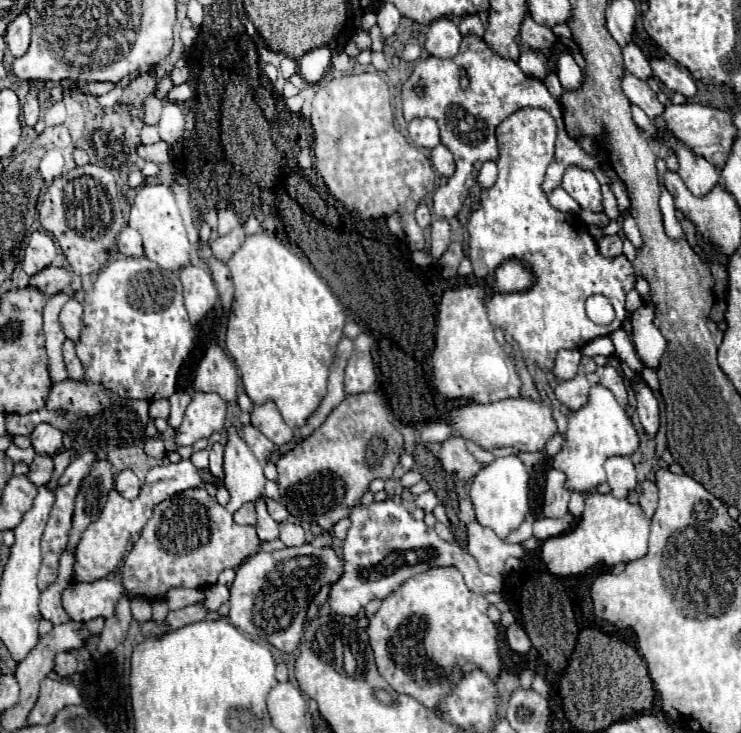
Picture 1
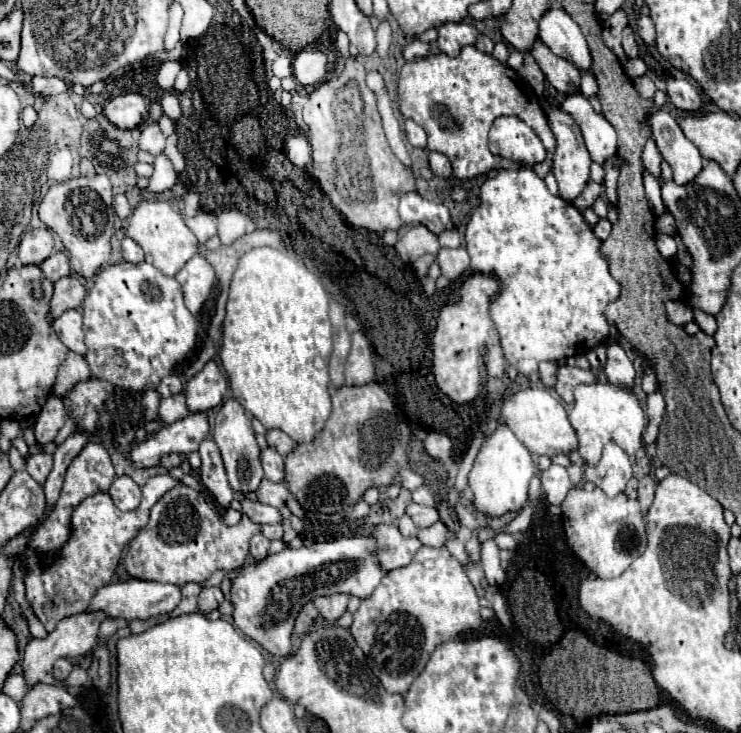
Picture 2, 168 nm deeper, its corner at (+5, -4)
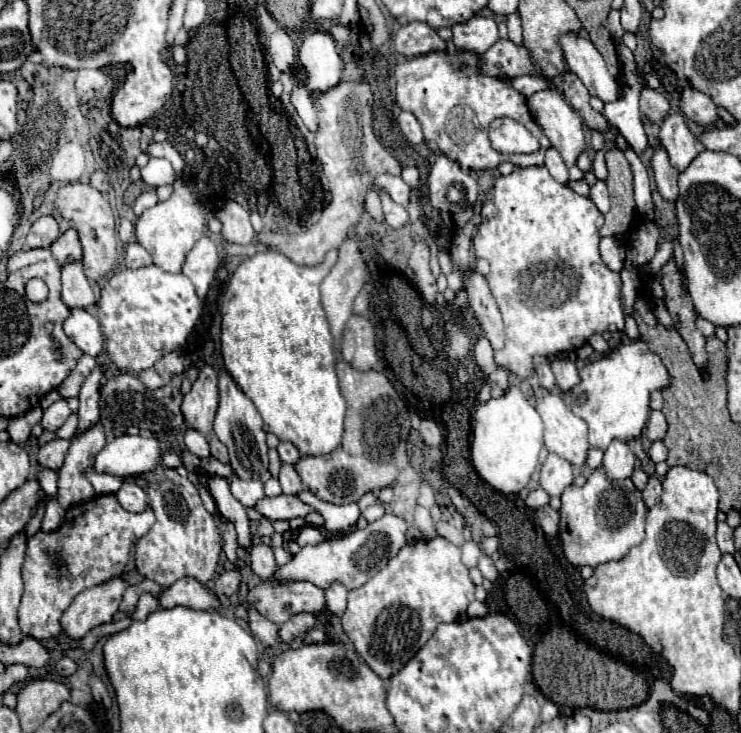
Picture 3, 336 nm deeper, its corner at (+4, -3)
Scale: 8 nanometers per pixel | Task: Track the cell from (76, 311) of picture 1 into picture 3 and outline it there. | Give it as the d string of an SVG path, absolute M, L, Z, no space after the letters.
M74 308L70 318L64 322L64 332L76 342L76 346L90 356L98 356L104 350L104 336L100 332L98 318L88 310Z

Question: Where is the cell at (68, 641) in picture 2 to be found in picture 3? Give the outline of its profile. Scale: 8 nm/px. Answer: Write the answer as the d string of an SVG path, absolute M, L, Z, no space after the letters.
M114 576L112 580L106 580L96 588L80 592L80 596L76 596L76 600L62 616L64 632L74 640L80 640L92 628L110 622L118 612L126 588L128 582L124 580L124 576Z

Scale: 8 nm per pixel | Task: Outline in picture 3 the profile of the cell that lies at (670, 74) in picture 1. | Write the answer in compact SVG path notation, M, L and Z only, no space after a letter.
M688 88L682 92L680 110L700 126L712 126L718 122L718 106L700 90Z

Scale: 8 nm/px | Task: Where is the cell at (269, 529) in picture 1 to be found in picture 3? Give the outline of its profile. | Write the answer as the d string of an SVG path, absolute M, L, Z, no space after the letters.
M252 546L250 548L250 568L262 578L262 580L268 580L274 576L276 572L276 560L274 560L274 554L272 554L272 548L270 546Z

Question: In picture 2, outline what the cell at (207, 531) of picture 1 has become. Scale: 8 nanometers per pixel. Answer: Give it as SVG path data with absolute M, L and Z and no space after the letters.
M179 483L167 491L151 509L147 527L129 543L125 555L125 569L131 577L141 581L157 581L171 585L203 583L217 569L235 571L249 557L249 539L261 531L265 537L283 541L283 525L255 525L245 515L233 527L221 521L217 509L213 509L197 491Z

